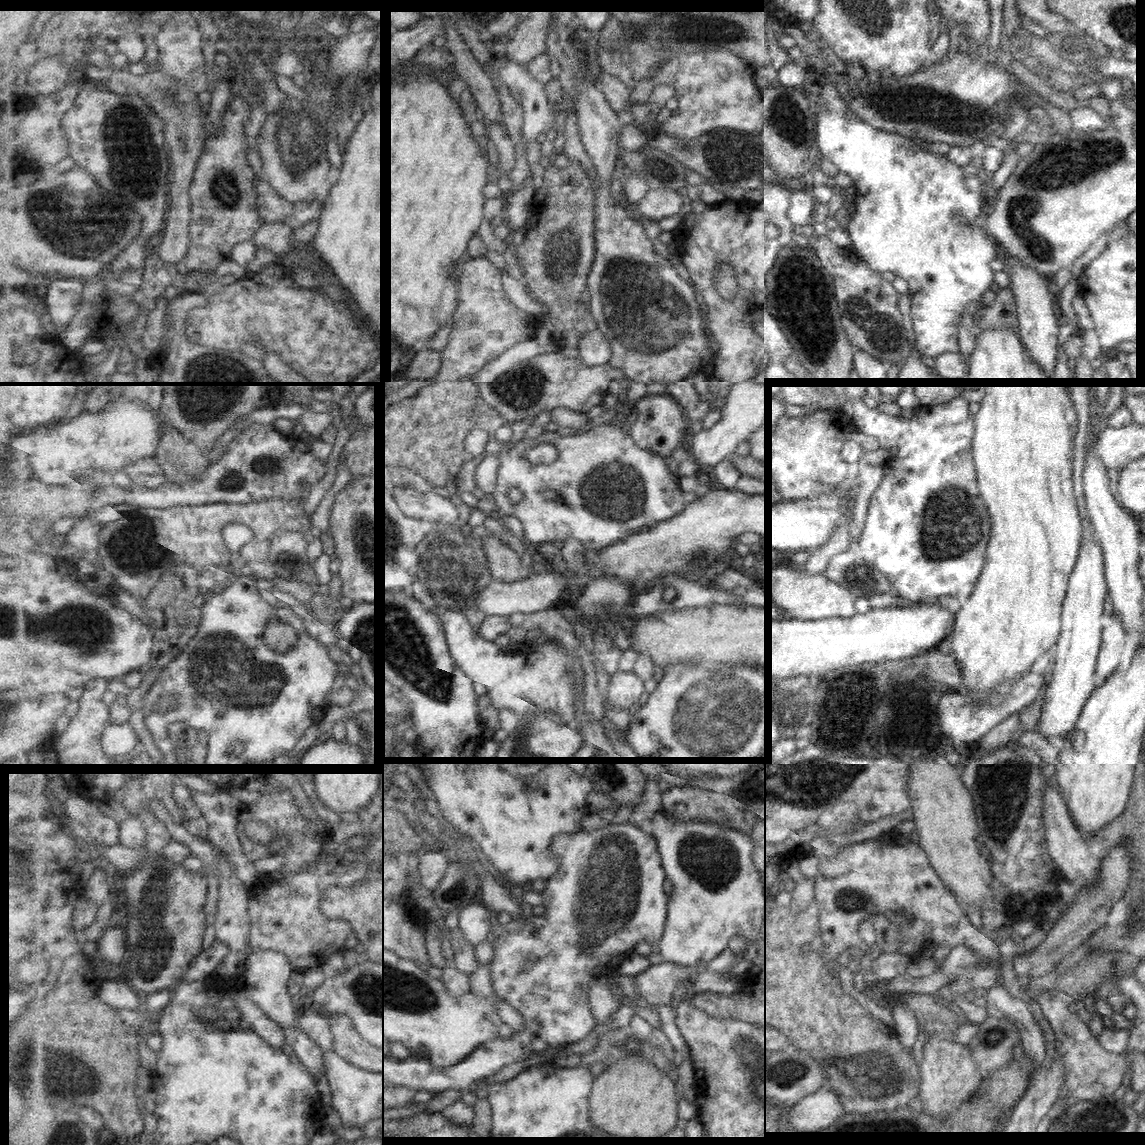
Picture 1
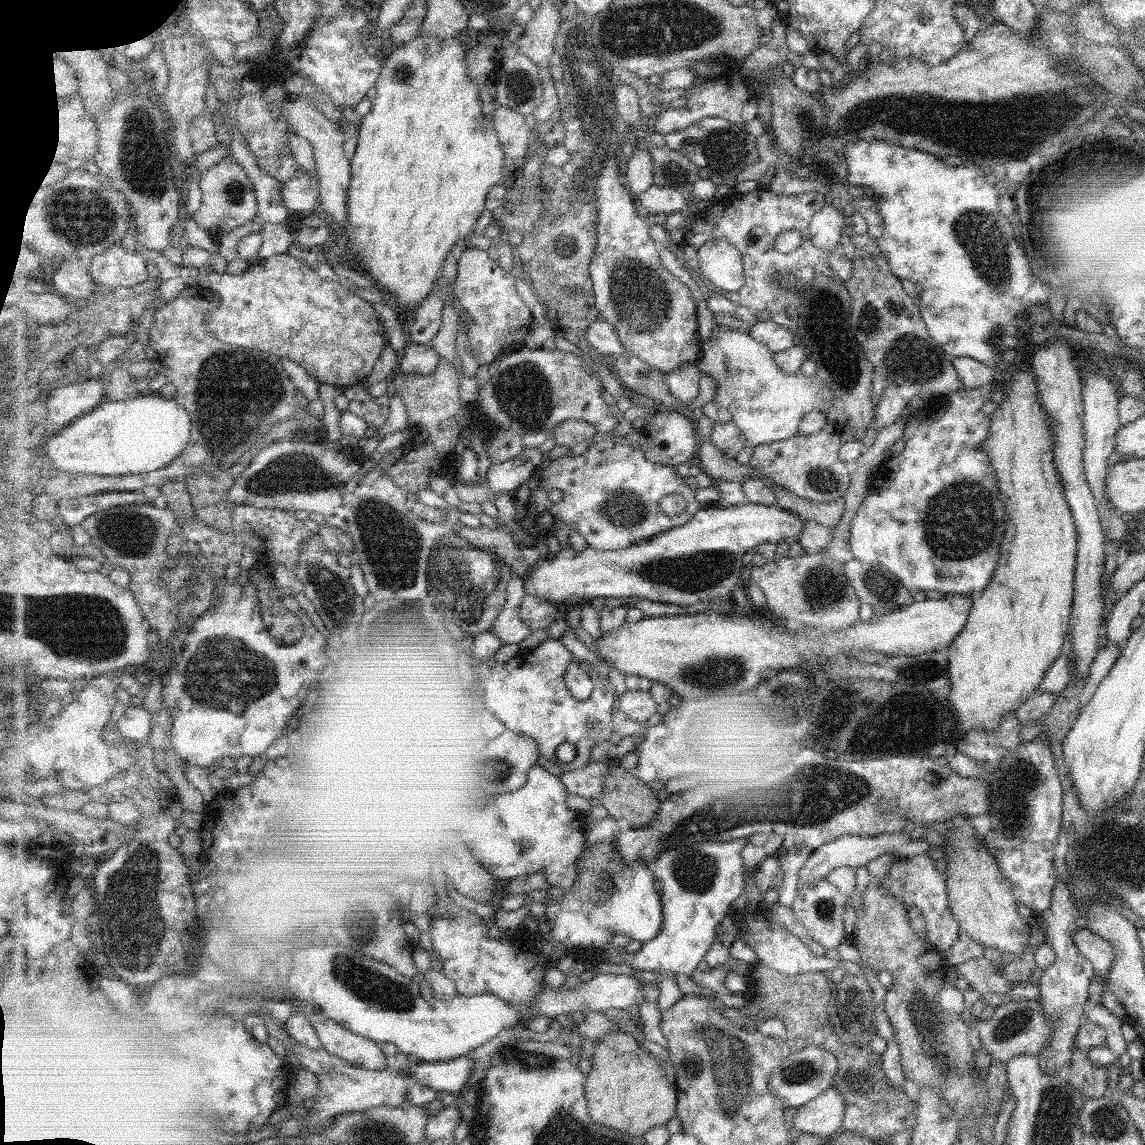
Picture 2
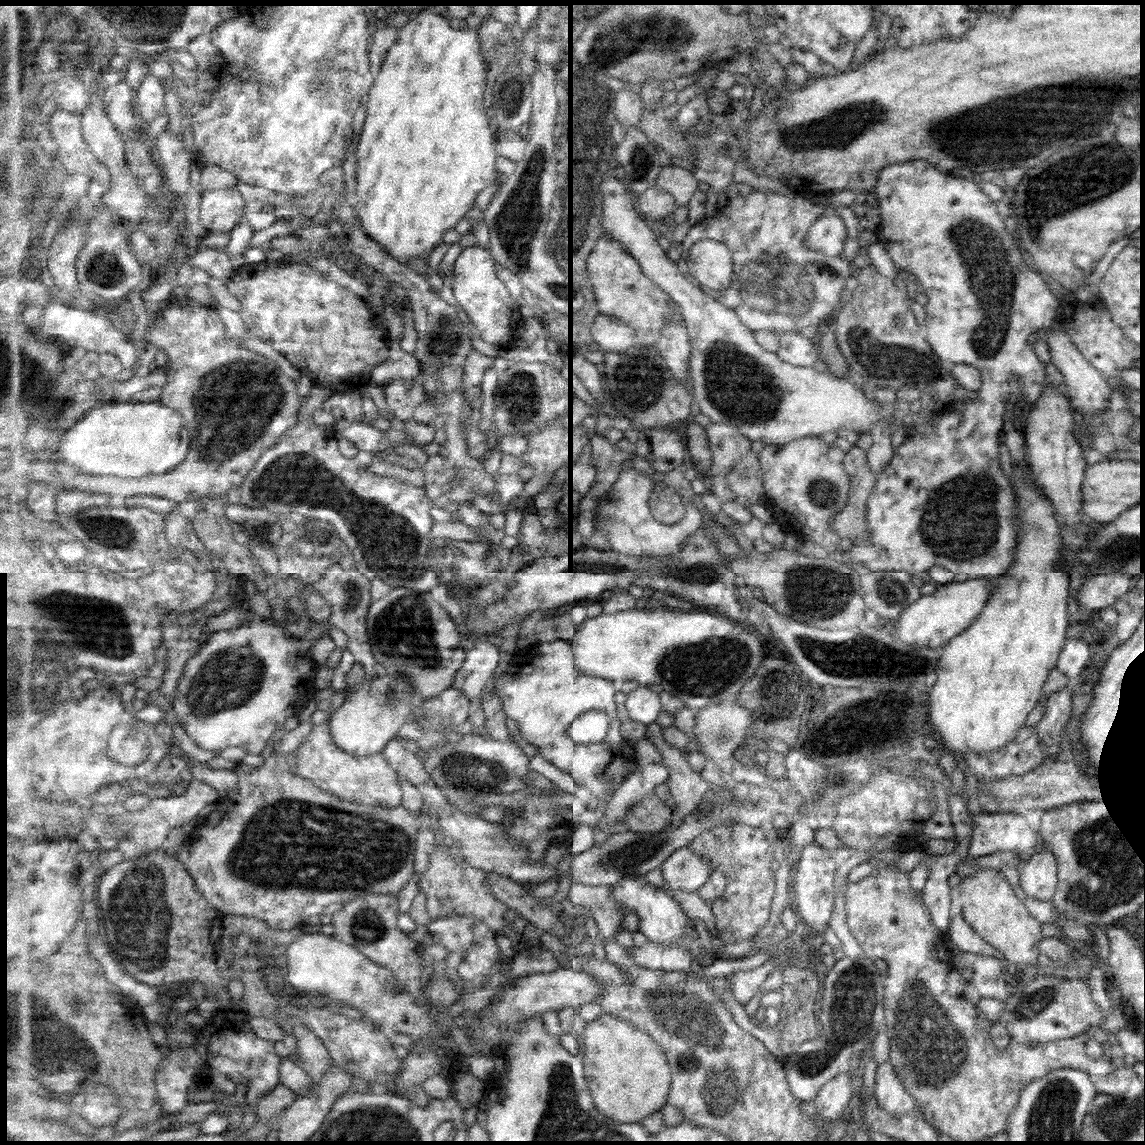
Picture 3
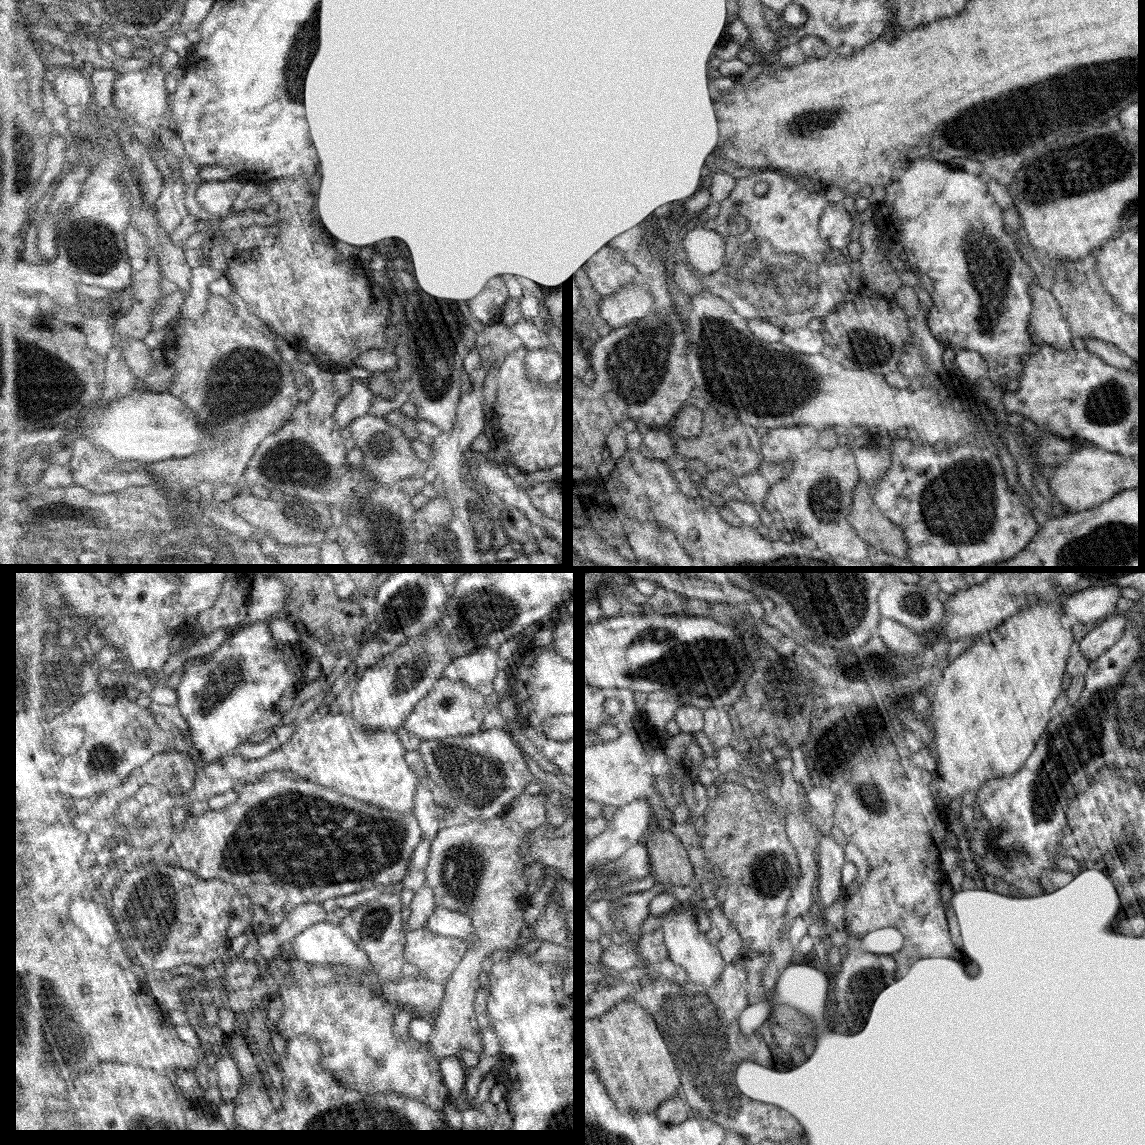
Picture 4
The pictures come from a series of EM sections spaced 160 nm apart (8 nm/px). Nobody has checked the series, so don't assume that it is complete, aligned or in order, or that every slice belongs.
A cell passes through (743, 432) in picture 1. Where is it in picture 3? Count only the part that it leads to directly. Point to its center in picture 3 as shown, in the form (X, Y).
(736, 381)

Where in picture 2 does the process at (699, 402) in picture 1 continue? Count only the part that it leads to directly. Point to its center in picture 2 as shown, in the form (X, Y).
(685, 384)

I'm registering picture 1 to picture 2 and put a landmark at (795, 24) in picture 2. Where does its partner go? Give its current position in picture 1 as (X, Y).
(775, 15)

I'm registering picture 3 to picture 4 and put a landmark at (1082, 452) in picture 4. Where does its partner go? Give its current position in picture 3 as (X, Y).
(1084, 463)

